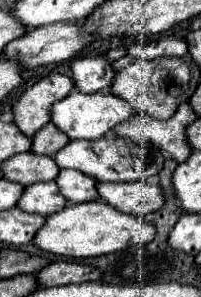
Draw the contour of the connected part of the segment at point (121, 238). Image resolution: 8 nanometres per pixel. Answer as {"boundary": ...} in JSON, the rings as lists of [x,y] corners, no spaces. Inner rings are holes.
{"boundary":[[[103,200],[95,202],[83,202],[83,204],[69,204],[57,214],[51,214],[45,222],[45,226],[35,236],[35,246],[41,250],[59,250],[51,254],[67,256],[67,258],[91,258],[91,256],[103,256],[111,252],[119,252],[131,246],[149,244],[155,238],[155,226],[145,222],[139,216],[123,214],[121,210],[113,208],[111,204],[105,204]]]}

